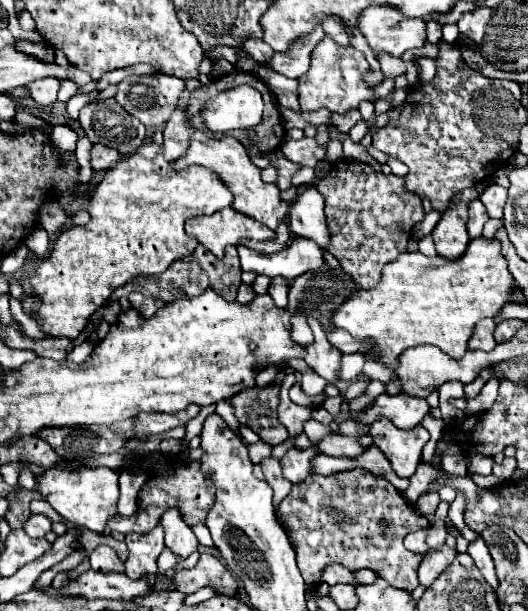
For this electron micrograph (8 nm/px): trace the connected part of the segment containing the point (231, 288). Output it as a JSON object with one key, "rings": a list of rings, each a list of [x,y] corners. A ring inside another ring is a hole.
{"rings":[[[197,245],[197,249],[191,255],[185,255],[181,259],[173,261],[171,267],[165,273],[157,275],[155,279],[149,281],[149,277],[141,277],[141,293],[161,299],[165,303],[169,303],[169,299],[173,299],[173,295],[199,295],[205,287],[213,287],[219,295],[223,295],[223,299],[235,301],[233,293],[237,293],[239,285],[241,285],[241,269],[237,269],[235,247],[227,247],[225,257],[215,259],[215,255],[211,251]]]}

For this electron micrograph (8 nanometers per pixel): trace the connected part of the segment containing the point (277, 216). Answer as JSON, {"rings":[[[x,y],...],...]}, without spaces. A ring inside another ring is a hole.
{"rings":[[[195,131],[187,155],[179,157],[173,163],[173,169],[185,169],[189,165],[203,165],[203,167],[209,167],[211,171],[217,171],[217,175],[221,175],[221,179],[225,179],[227,187],[233,191],[233,197],[235,197],[233,207],[237,211],[261,221],[269,229],[277,229],[279,223],[287,221],[291,201],[281,199],[283,191],[275,183],[265,183],[261,179],[261,169],[251,161],[247,149],[237,139],[233,139],[233,137],[211,139],[211,137],[205,137],[205,133]]]}

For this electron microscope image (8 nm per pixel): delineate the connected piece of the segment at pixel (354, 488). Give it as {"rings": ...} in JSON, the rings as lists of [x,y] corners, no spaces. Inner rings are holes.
{"rings":[[[347,469],[329,477],[311,475],[295,483],[287,499],[277,507],[287,535],[297,553],[297,565],[307,589],[319,585],[329,563],[339,563],[351,571],[371,569],[389,585],[413,591],[421,557],[403,549],[403,537],[411,531],[427,529],[427,517],[419,515],[413,505],[385,479],[363,469]],[[379,519],[389,521],[389,531],[381,531]]]}

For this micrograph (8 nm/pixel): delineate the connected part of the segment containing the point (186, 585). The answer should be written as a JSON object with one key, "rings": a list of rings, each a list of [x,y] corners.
{"rings":[[[203,553],[195,567],[177,571],[173,577],[173,583],[175,583],[175,589],[183,593],[193,593],[205,585],[211,585],[223,595],[235,595],[239,587],[237,579],[225,569],[225,565],[209,553]]]}

